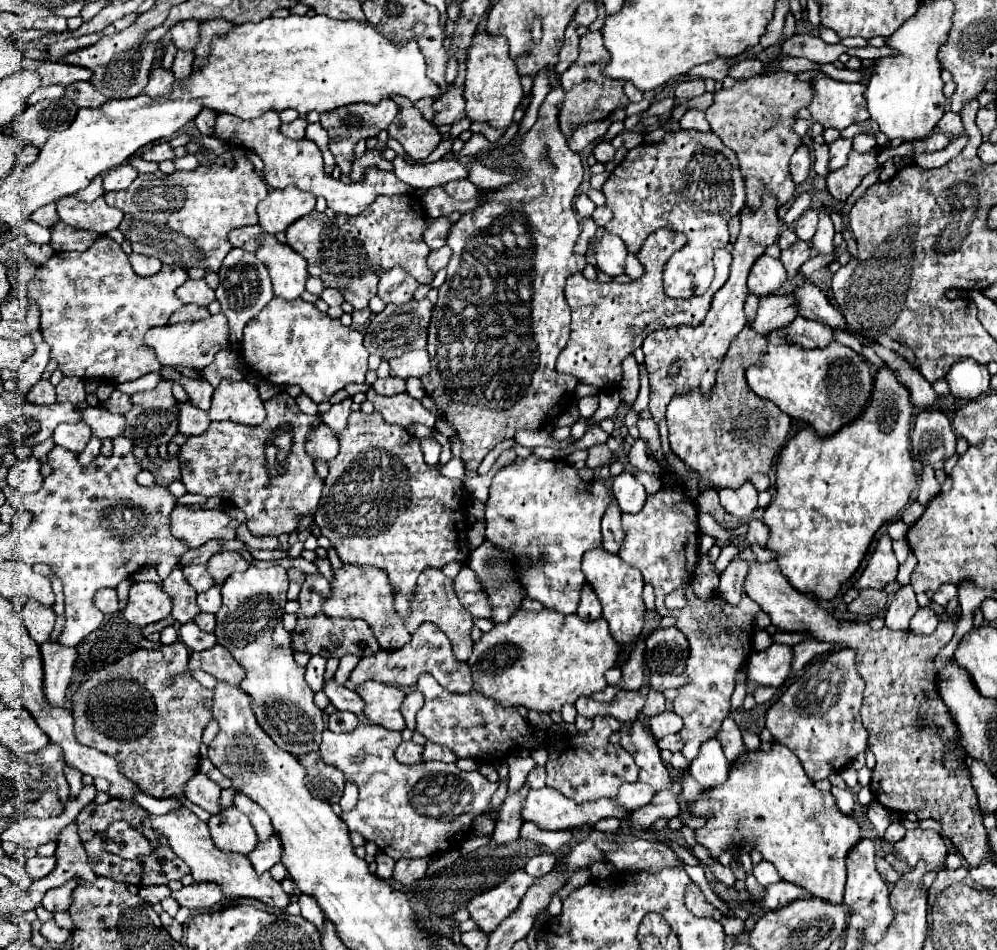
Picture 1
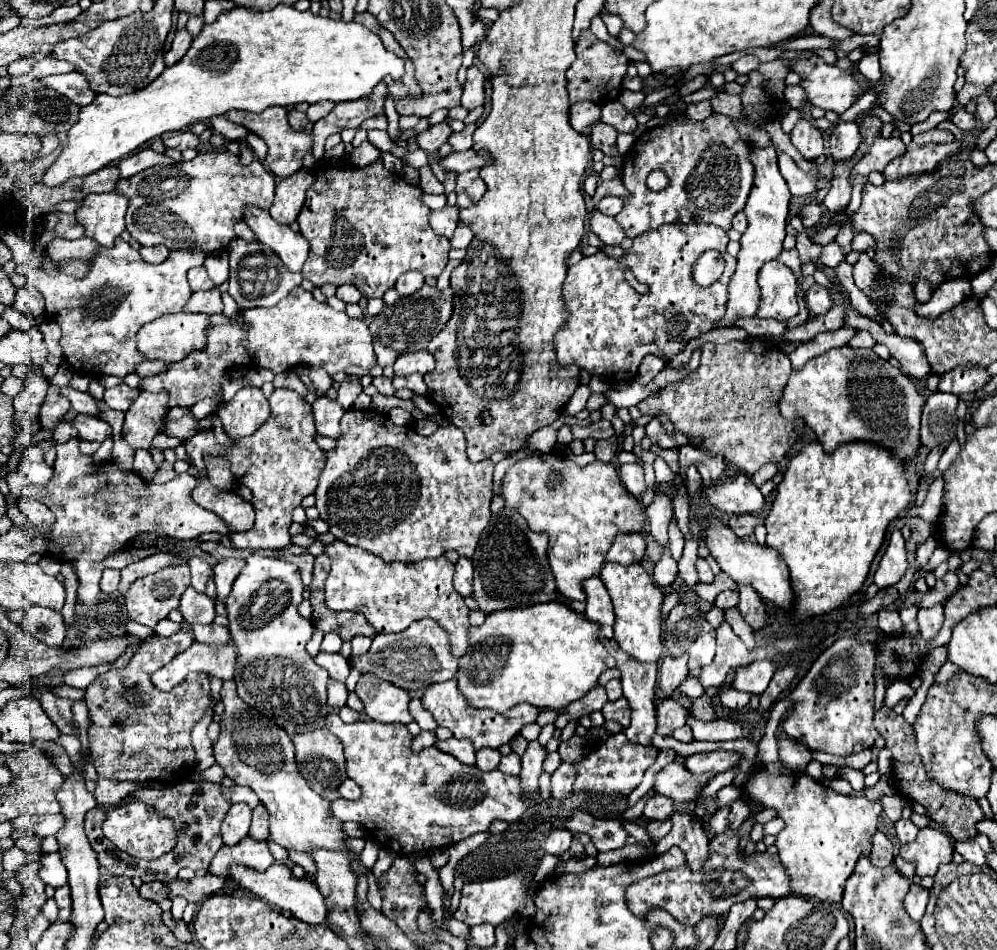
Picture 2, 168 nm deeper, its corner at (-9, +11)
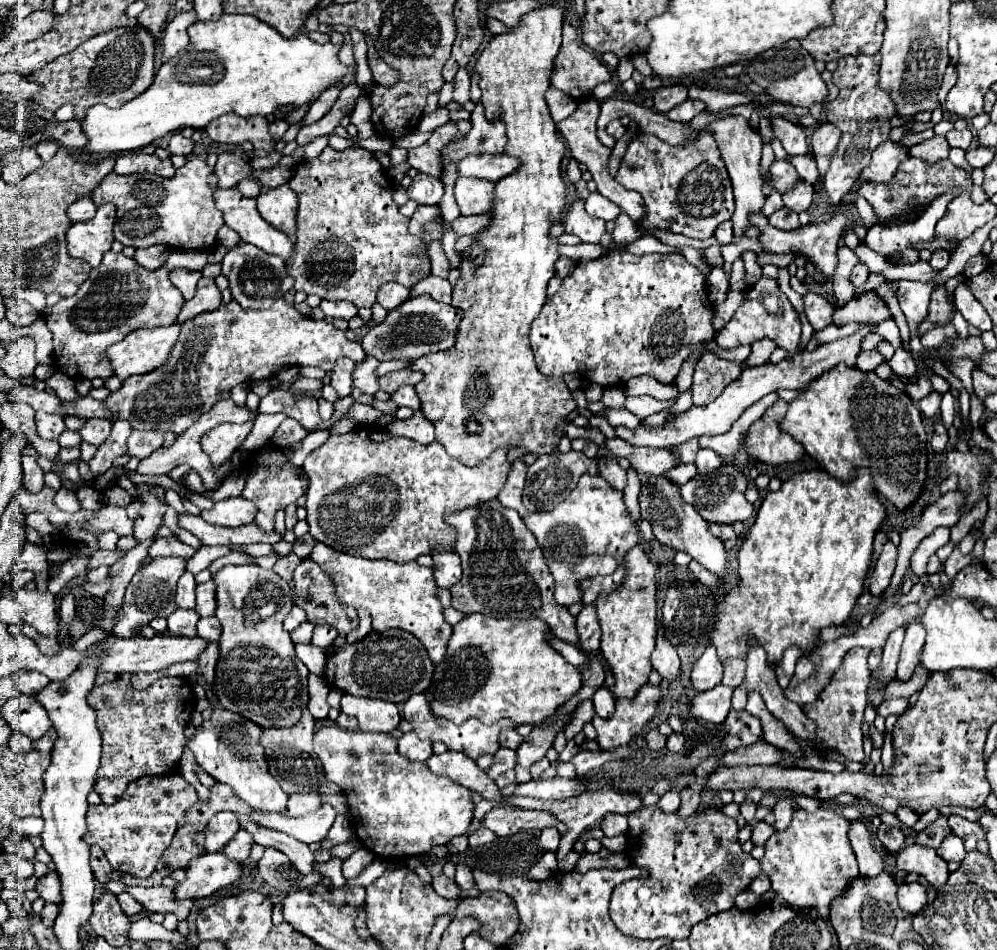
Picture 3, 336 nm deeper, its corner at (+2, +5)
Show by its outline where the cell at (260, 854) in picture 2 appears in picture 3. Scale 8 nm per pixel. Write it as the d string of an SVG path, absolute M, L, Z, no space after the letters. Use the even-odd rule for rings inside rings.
M224 852L204 854L200 860L192 862L186 880L176 884L174 890L178 898L204 898L236 882L242 872L244 866L228 858Z

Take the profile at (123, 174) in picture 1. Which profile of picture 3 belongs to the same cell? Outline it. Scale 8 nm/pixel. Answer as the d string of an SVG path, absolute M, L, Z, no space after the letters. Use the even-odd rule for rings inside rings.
M126 154L126 156L118 156L116 158L116 166L114 172L120 176L128 176L128 174L138 174L138 172L150 172L150 174L158 174L164 178L170 178L174 172L174 166L168 160L160 160L158 156L148 156L148 154Z

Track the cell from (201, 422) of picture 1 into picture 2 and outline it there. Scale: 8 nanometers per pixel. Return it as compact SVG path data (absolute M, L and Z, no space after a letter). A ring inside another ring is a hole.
M171 408L165 416L163 434L175 436L175 438L181 438L181 440L195 436L197 434L197 420L191 416L191 410Z

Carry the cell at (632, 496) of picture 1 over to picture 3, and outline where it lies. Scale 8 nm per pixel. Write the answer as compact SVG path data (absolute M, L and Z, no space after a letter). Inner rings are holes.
M600 460L600 476L614 488L614 490L624 490L626 488L626 470L620 468L614 460Z

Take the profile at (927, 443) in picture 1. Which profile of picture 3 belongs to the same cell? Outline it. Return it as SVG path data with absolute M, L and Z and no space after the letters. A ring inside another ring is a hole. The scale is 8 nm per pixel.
M932 392L932 394L928 394L926 398L922 398L920 400L920 412L922 412L922 416L932 424L932 426L936 426L938 424L938 414L940 414L940 402L942 402L942 394L938 394L938 392Z

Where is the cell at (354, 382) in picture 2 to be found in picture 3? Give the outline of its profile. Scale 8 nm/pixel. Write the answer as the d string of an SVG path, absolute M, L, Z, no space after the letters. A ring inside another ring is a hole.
M340 358L340 362L336 364L336 370L332 370L332 380L330 384L334 386L338 398L350 396L352 394L352 370L354 370L354 362L350 358Z

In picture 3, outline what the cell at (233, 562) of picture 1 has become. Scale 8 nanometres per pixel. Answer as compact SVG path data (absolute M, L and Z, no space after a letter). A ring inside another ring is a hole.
M212 580L196 588L196 608L200 616L214 616L216 612L216 584Z

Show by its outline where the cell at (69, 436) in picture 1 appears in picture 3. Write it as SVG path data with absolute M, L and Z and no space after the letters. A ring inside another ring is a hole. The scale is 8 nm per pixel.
M86 420L86 424L78 432L84 442L100 446L110 434L110 426L112 424L108 420Z

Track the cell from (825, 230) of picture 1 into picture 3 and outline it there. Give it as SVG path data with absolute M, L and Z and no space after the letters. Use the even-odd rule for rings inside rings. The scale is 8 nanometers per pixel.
M880 54L846 56L838 60L838 68L832 74L832 82L836 82L840 94L836 100L828 102L826 118L840 128L842 140L836 148L836 154L832 156L828 172L824 174L824 192L830 204L840 204L844 194L848 194L850 188L856 184L860 170L868 166L872 150L876 150L880 142L888 140L890 118L896 116L896 108L892 106L888 92L878 86L878 60Z

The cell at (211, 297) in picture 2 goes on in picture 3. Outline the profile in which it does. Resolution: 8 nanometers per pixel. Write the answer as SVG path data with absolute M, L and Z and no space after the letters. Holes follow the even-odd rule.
M200 278L200 286L196 290L196 296L192 300L186 300L180 314L178 314L178 324L184 324L186 320L208 312L216 310L220 306L220 290L216 288L214 280L210 278Z

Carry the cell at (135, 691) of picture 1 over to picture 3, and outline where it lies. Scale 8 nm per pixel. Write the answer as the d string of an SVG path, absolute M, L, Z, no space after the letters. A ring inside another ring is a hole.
M120 674L112 682L106 682L102 686L94 686L88 694L88 704L96 712L98 730L102 734L102 764L96 774L94 792L100 794L104 804L114 804L122 798L128 784L142 778L142 776L162 776L162 774L176 774L178 762L184 748L184 728L192 718L194 712L194 690L182 690L182 680L178 678L164 678L156 684L152 684L148 690L138 692L130 684L132 674Z

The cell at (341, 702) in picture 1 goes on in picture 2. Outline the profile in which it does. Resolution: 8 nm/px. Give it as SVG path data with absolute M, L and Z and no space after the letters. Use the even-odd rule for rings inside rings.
M319 652L313 660L319 666L323 666L333 680L345 682L345 678L349 676L349 660L343 658L341 654L323 654L323 652Z

